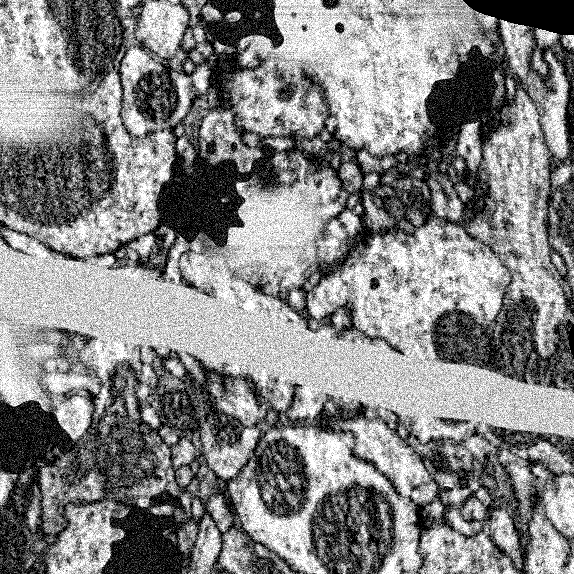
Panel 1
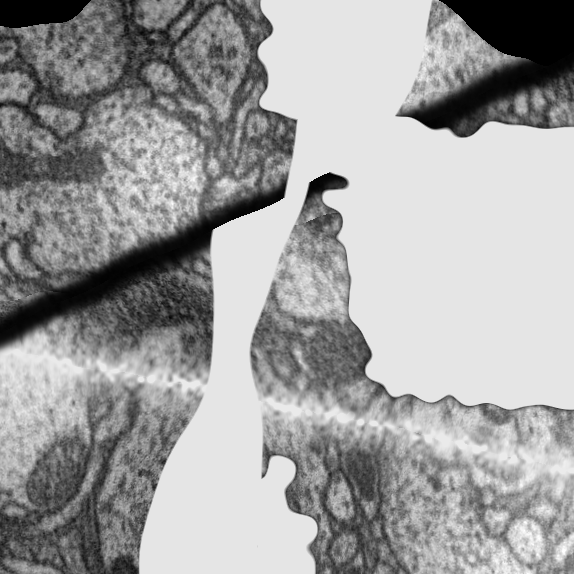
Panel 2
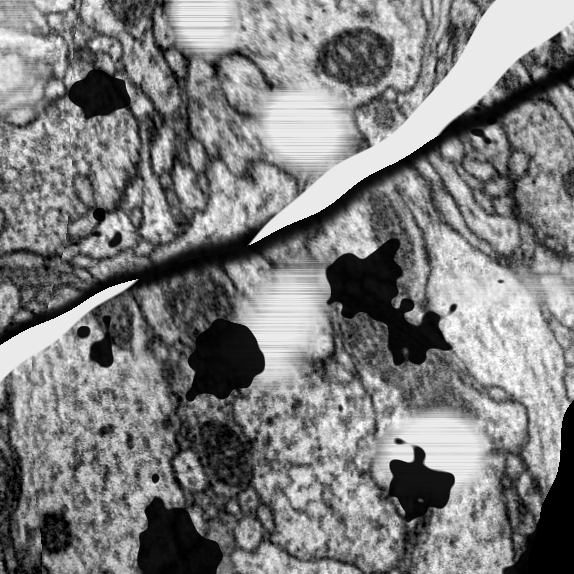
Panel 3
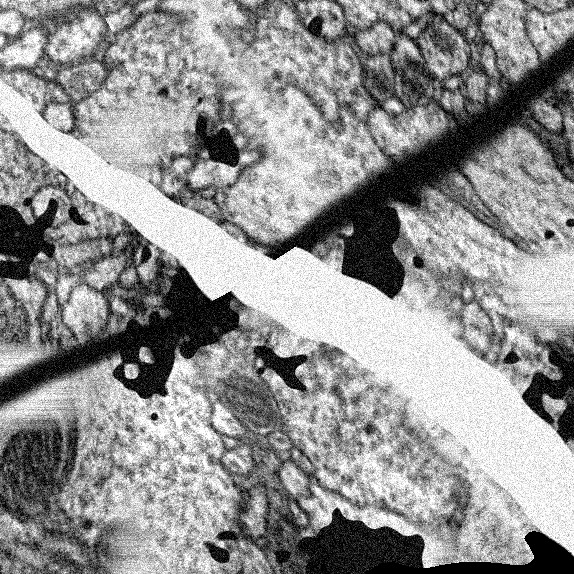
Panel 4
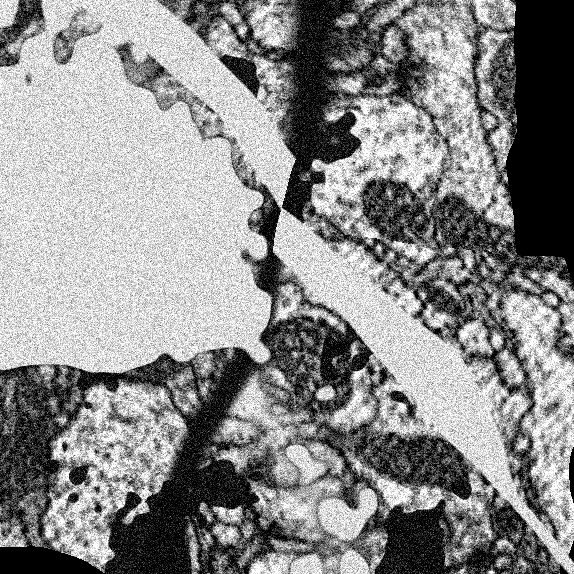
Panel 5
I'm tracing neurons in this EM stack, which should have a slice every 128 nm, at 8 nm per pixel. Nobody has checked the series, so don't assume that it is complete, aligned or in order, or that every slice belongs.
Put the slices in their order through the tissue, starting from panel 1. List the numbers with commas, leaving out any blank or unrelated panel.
1, 5, 2, 4, 3

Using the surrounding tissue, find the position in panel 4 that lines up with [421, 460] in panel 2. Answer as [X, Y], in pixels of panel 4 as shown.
[309, 378]

